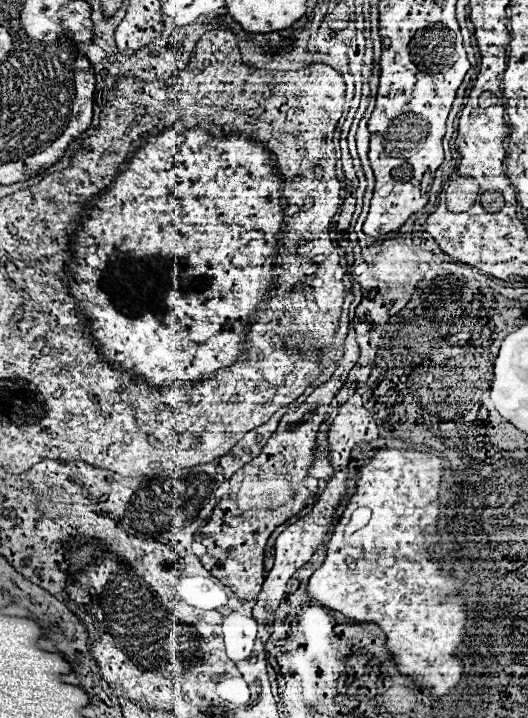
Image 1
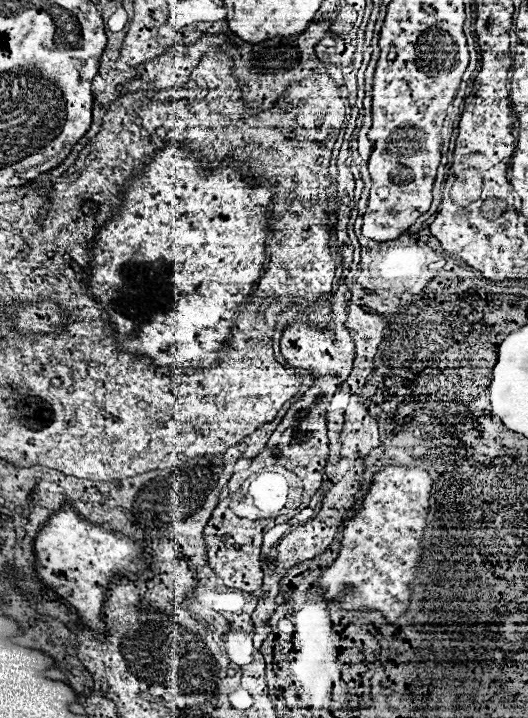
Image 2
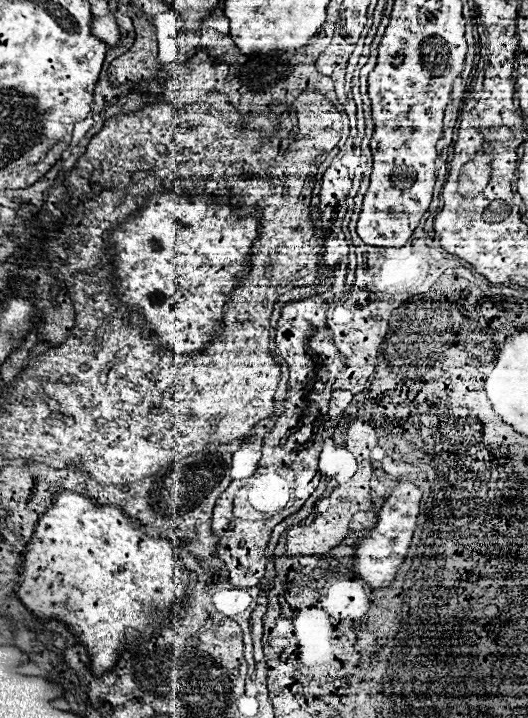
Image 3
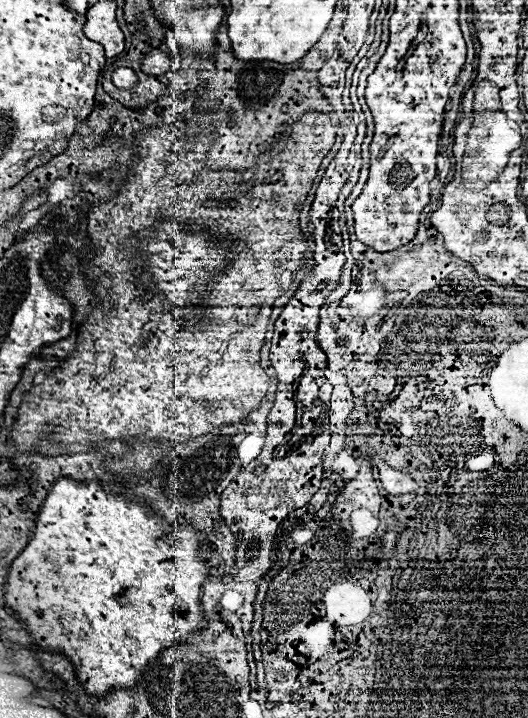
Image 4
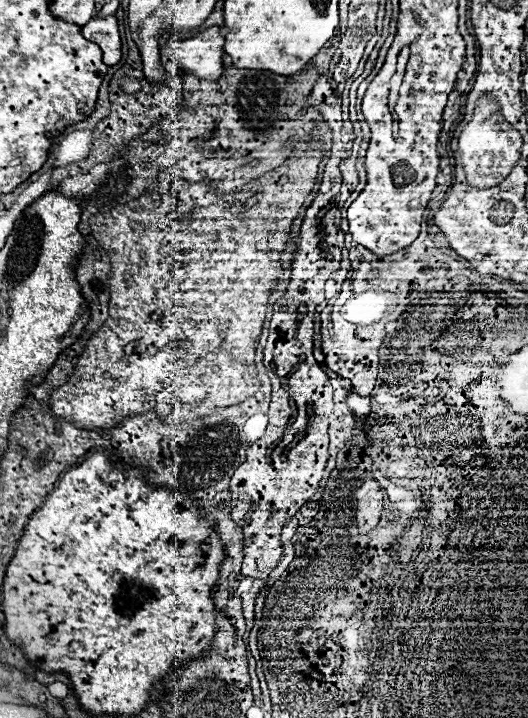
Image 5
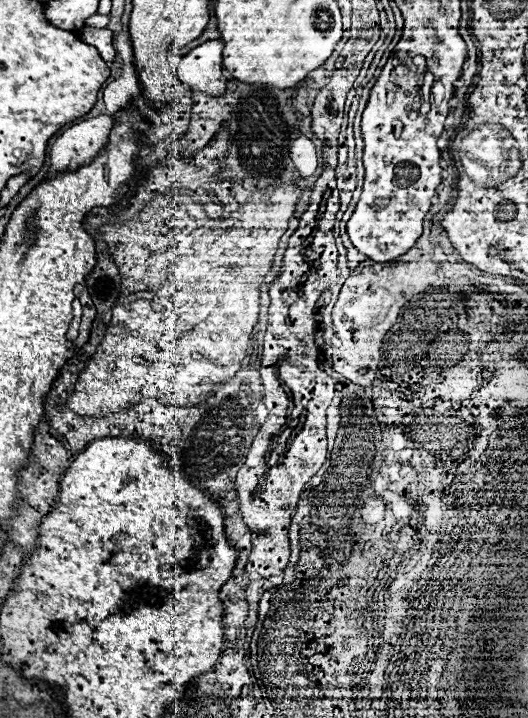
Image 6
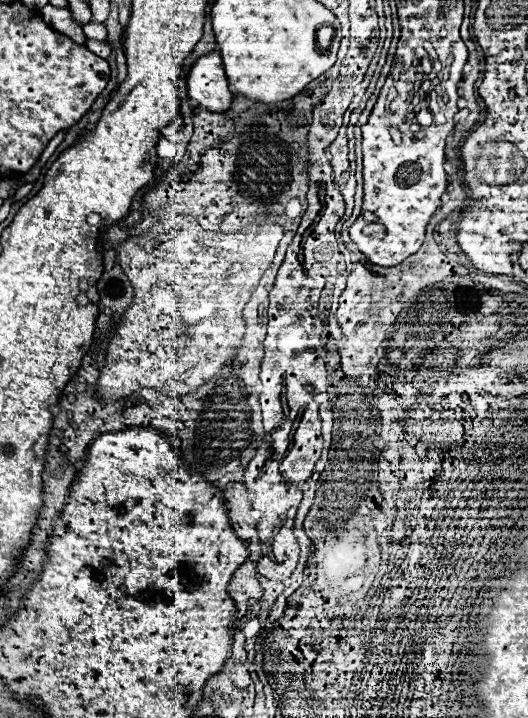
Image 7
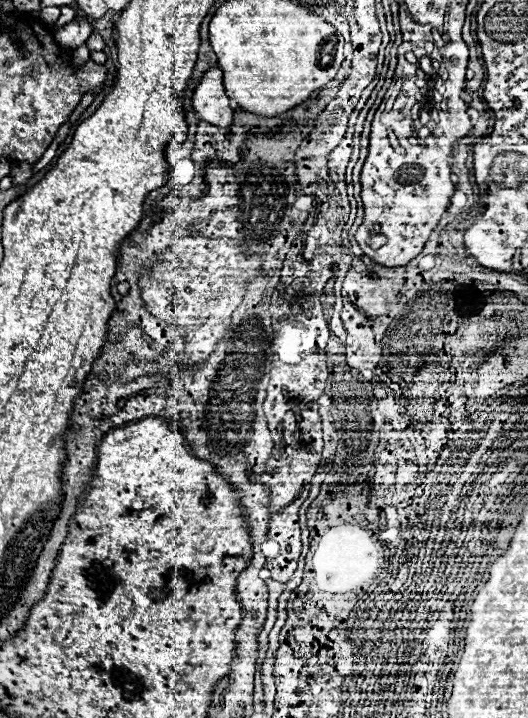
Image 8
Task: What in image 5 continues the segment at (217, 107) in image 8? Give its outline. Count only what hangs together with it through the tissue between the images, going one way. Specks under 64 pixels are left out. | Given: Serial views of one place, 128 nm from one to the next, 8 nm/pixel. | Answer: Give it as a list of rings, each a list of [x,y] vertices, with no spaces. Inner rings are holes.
[[[210,26],[186,40],[176,40],[172,44],[172,54],[178,58],[176,64],[196,74],[198,78],[218,80],[222,74],[222,48],[224,38],[218,26]]]

